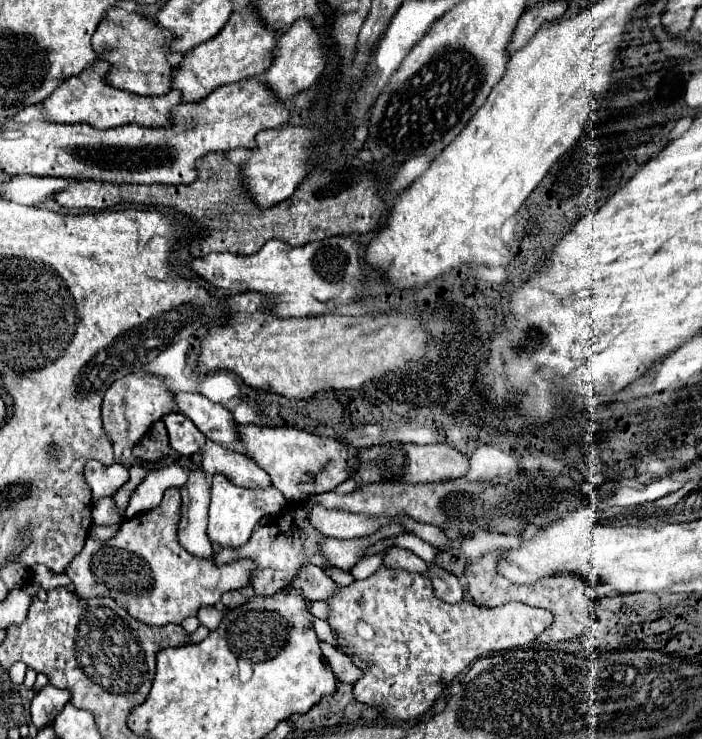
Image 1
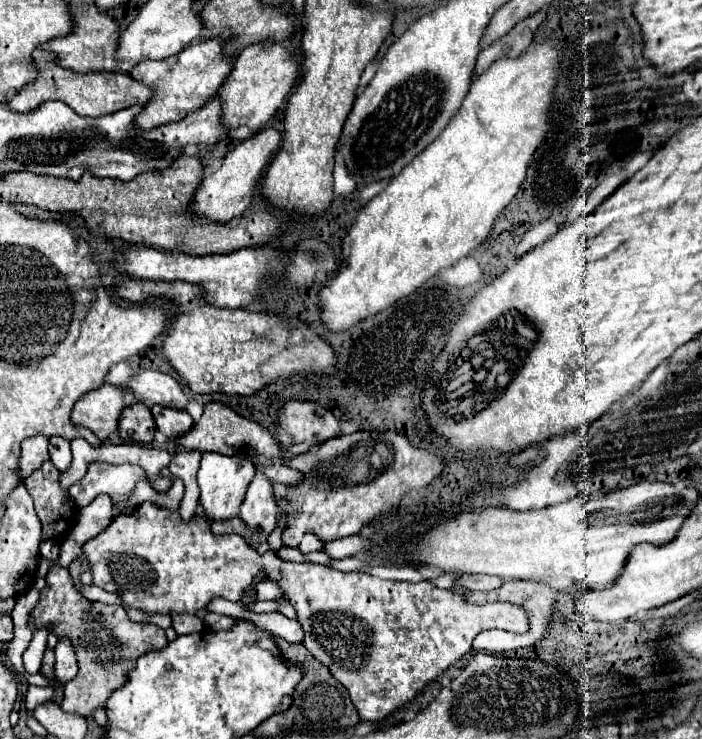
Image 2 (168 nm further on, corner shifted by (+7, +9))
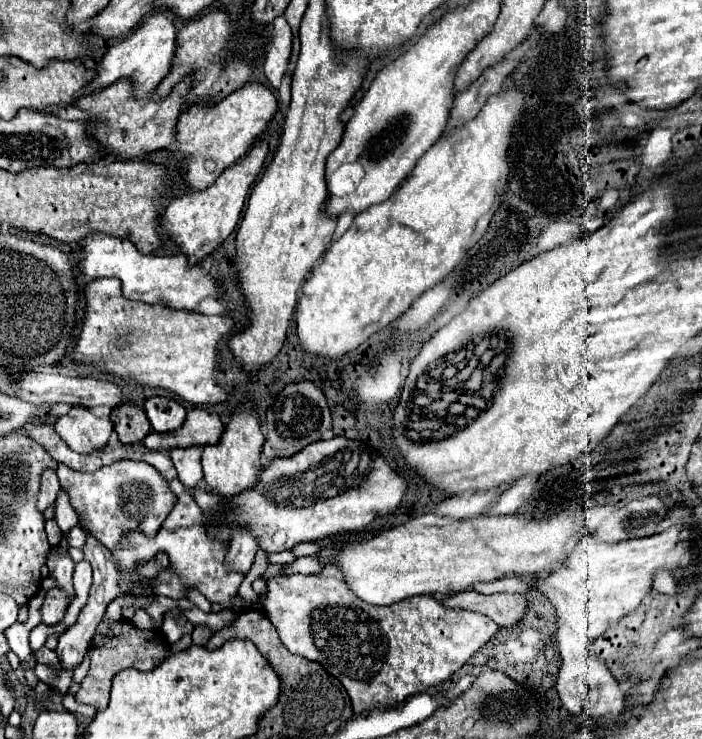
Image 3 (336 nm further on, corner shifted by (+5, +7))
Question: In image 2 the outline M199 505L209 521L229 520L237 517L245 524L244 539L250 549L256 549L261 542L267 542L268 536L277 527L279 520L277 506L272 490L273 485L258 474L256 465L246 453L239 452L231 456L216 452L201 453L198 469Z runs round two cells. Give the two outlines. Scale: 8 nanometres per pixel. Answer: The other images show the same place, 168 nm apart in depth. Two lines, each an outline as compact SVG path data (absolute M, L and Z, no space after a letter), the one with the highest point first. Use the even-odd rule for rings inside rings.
M216 452L201 453L201 464L198 469L199 505L206 519L209 521L229 520L237 517L240 505L244 501L247 488L258 474L256 465L246 453L239 452L231 456Z
M255 475L240 505L237 518L245 524L244 539L250 549L267 542L268 536L277 527L279 515L272 488L273 485L265 477Z

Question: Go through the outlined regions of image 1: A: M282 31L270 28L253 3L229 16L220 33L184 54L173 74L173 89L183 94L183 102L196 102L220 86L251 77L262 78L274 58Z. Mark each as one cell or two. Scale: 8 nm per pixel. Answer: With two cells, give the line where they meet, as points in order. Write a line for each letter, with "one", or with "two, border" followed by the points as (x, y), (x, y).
A: one

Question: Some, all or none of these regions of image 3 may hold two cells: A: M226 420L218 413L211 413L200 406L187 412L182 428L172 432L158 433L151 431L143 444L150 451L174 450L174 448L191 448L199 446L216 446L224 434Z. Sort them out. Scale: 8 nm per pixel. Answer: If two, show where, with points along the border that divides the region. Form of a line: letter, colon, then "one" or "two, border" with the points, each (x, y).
A: one

